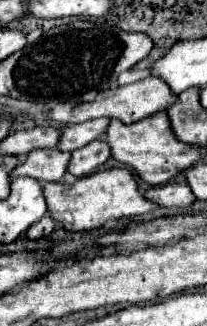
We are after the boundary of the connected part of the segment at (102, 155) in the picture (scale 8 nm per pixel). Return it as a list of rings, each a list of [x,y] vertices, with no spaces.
[[[92,141],[90,145],[72,151],[68,173],[76,175],[76,177],[88,175],[94,169],[98,169],[102,163],[106,163],[108,159],[110,159],[108,143],[104,143],[104,141]]]

